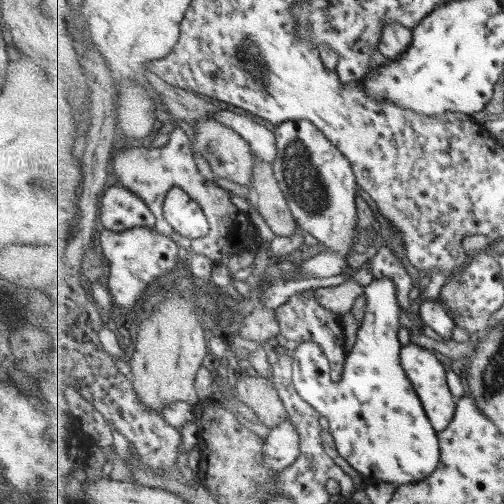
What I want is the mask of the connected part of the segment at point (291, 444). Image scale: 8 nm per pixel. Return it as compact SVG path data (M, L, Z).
M285 421L283 424L270 430L265 443L265 462L263 465L273 471L283 472L289 468L301 454L299 443L299 431L293 421Z

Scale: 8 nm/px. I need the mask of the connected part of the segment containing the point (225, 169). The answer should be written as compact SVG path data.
M218 120L193 122L191 126L192 131L195 132L194 140L191 142L195 154L201 155L217 176L247 186L251 190L251 178L255 168L251 145L237 131Z

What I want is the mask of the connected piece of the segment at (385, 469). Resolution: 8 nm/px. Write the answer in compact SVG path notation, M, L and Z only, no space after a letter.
M373 280L365 290L368 301L361 327L356 332L356 342L346 355L343 379L333 382L330 362L316 342L309 340L293 352L293 379L297 392L317 409L329 422L330 434L340 456L359 474L372 476L377 481L396 485L417 483L438 470L442 462L442 446L438 431L428 416L418 392L402 366L403 343L399 341L399 302L395 280Z

